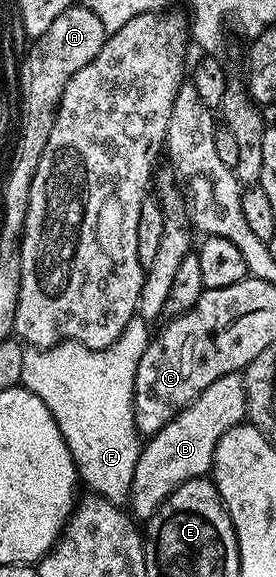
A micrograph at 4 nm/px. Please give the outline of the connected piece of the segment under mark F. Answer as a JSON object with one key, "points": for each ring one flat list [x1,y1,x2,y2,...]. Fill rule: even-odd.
{"points":[[133,318,109,348,85,348,75,342,61,342,52,348,29,347,22,358,20,384,38,394,38,398,46,402,46,410,54,414,54,422,58,422,58,430,62,430,64,441,76,459,79,479,83,483,85,480,95,495,117,506,123,505,123,500,125,503,131,497,132,479,142,447,141,437,136,430,136,410,132,407,132,396,138,362,148,348,148,328,145,321]]}

